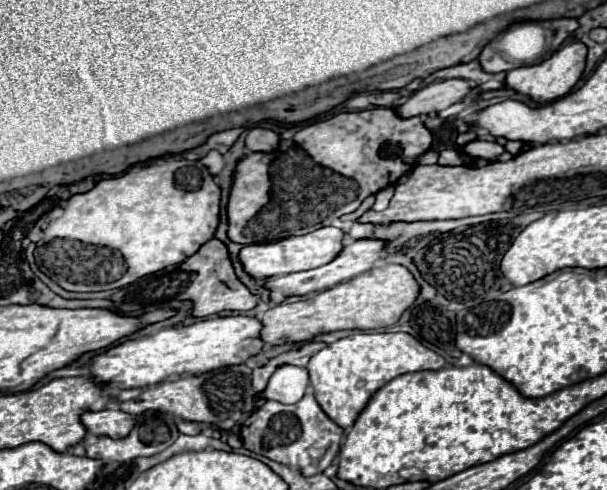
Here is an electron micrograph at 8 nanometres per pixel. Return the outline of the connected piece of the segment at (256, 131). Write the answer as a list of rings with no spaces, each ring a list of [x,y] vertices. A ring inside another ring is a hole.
[[[253,127],[245,137],[245,147],[249,151],[273,151],[279,145],[279,135],[271,129]]]

